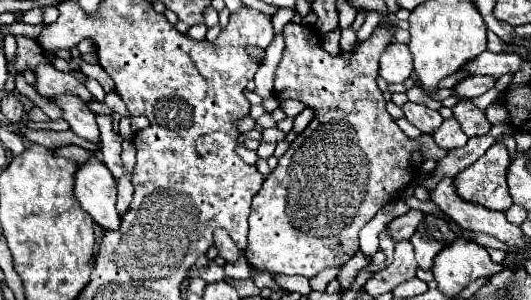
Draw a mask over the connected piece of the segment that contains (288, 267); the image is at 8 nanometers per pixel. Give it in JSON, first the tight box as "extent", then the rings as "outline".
{"extent":[245,23,447,277],"outline":[[[289,23],[283,29],[285,51],[275,71],[275,97],[297,99],[315,109],[309,127],[291,143],[279,165],[269,173],[261,191],[253,197],[249,215],[249,245],[245,249],[247,261],[259,271],[271,275],[303,275],[315,277],[331,265],[347,263],[359,249],[359,229],[365,227],[375,213],[395,201],[407,183],[413,181],[415,169],[411,167],[411,153],[421,149],[425,159],[443,159],[447,151],[439,149],[431,135],[409,139],[385,109],[385,99],[377,87],[379,57],[391,43],[397,25],[379,25],[371,39],[355,45],[351,53],[329,55],[319,45],[319,35],[309,25]]]}

